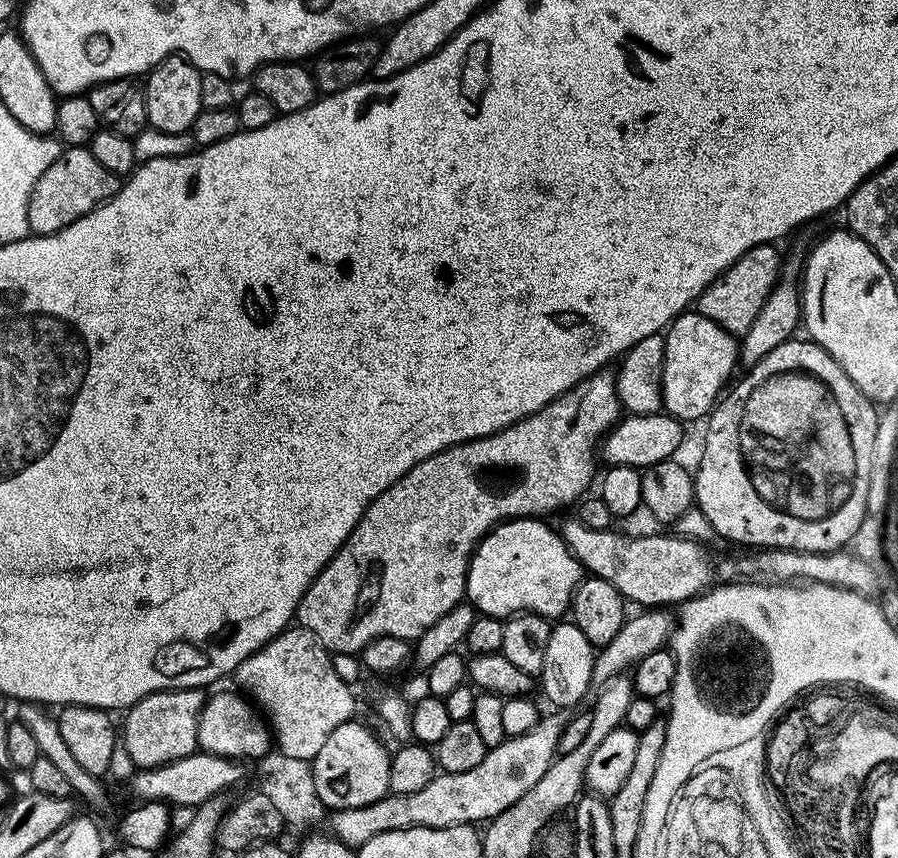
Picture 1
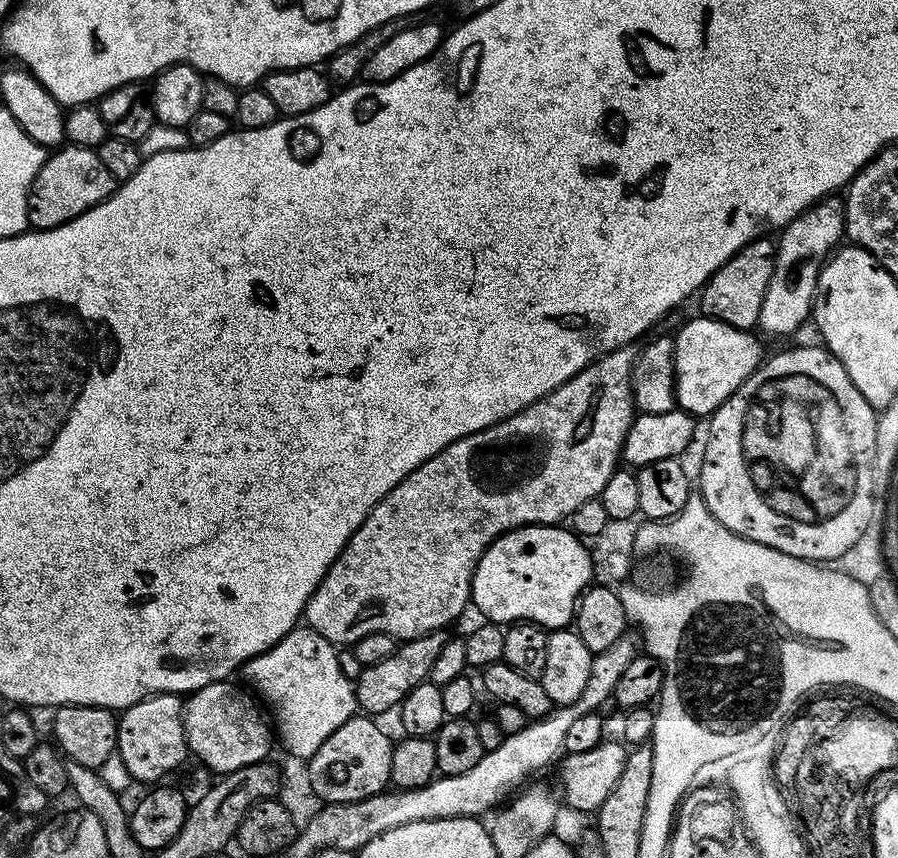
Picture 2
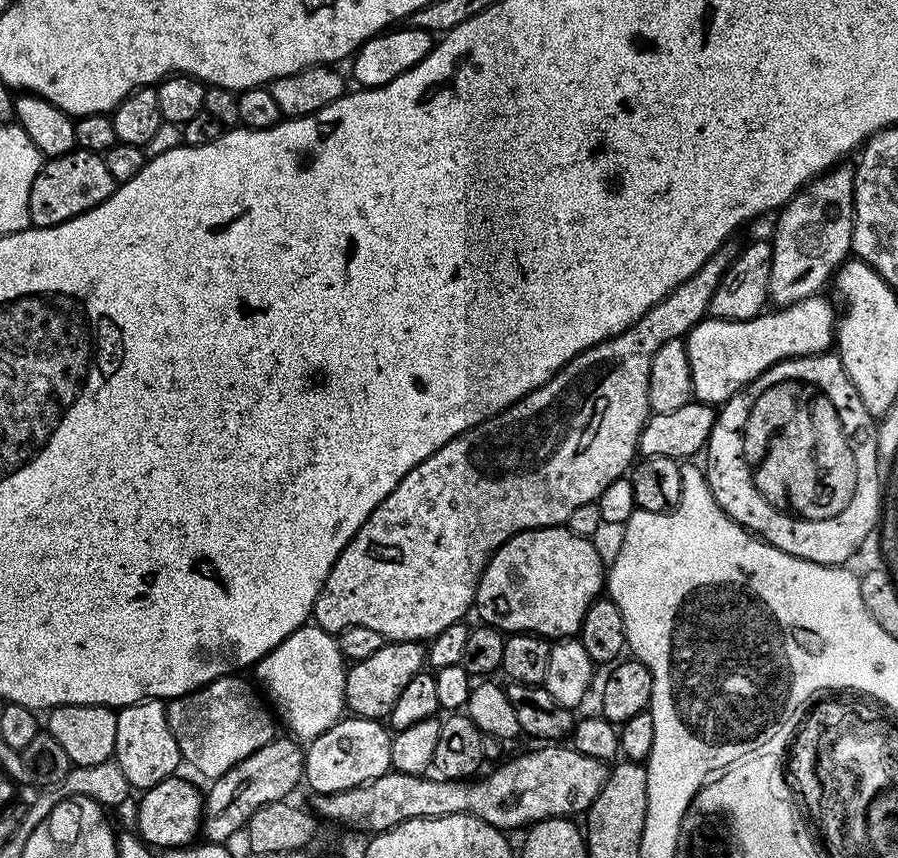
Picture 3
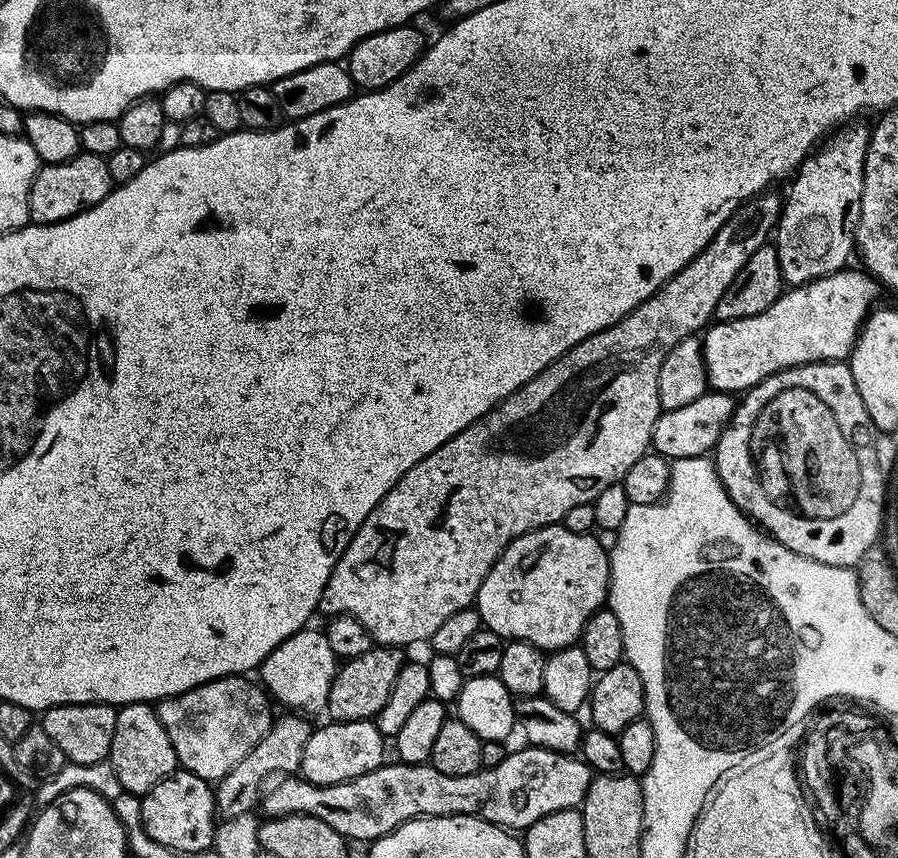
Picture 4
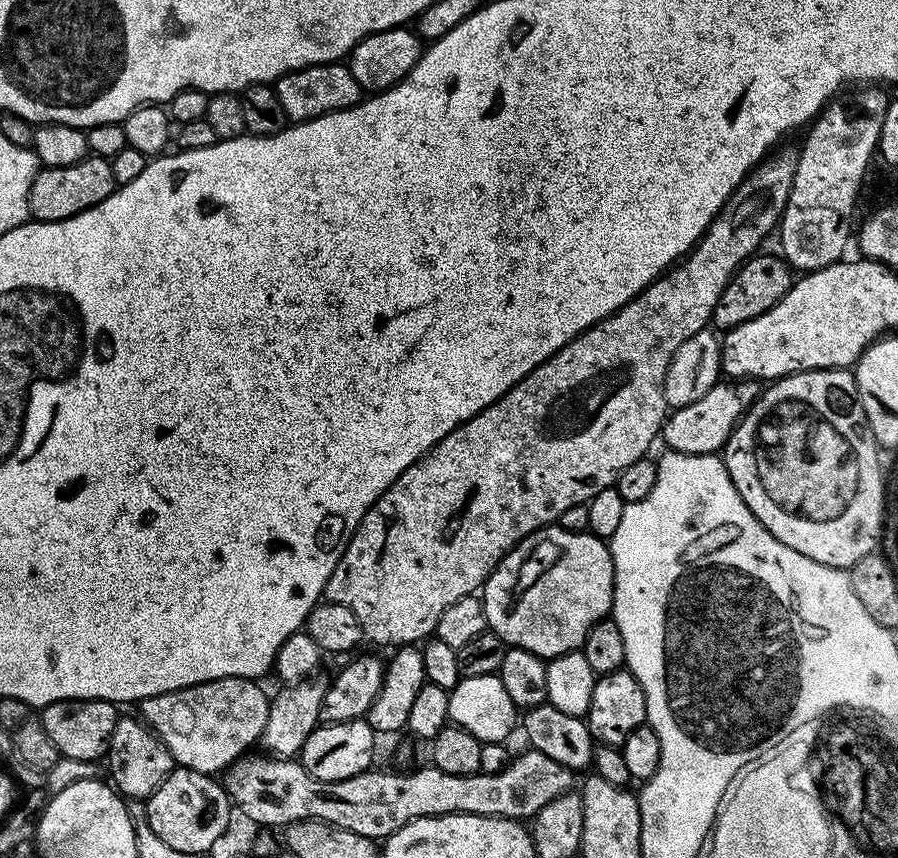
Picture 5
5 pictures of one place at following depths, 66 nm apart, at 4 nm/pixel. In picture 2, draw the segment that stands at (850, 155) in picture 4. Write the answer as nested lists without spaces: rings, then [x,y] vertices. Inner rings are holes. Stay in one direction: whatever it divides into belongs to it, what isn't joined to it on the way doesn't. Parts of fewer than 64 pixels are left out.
[[[833,194],[817,200],[800,216],[790,221],[779,236],[774,274],[770,274],[770,286],[766,286],[766,298],[762,298],[762,314],[758,325],[765,337],[788,336],[803,324],[804,319],[807,321],[811,317],[818,274],[825,260],[845,239],[843,199]]]

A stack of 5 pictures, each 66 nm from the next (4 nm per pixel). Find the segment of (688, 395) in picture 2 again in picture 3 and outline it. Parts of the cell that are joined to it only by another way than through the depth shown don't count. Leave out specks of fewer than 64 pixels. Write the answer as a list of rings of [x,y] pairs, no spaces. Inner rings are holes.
[[[817,294],[810,298],[802,298],[802,302],[794,302],[765,311],[752,320],[717,320],[705,318],[692,327],[686,337],[688,357],[690,358],[690,378],[692,394],[699,403],[713,406],[723,405],[736,392],[741,392],[750,382],[757,380],[766,369],[784,360],[796,360],[799,356],[818,356],[833,347],[838,327],[838,312],[832,309],[827,295]]]

